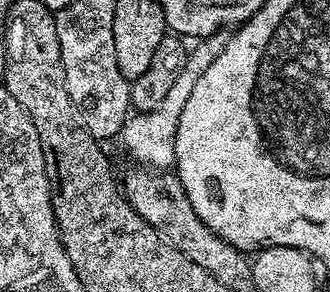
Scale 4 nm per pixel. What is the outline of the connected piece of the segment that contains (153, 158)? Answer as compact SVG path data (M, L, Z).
M217 34L203 37L199 41L197 48L191 49L186 66L182 74L178 74L178 82L174 82L174 90L166 94L164 104L149 112L136 112L129 115L128 121L124 123L123 130L120 131L119 143L124 143L124 148L137 160L152 170L168 170L173 167L176 161L176 135L178 134L178 118L182 118L182 109L186 107L186 102L190 99L190 90L194 90L194 82L202 78L206 66L218 58L224 49L225 37Z

